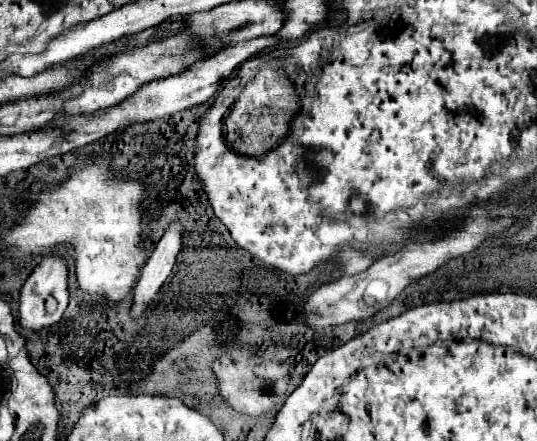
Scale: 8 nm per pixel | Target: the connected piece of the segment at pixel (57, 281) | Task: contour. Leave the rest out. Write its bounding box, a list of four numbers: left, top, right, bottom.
[20,252,68,330]

